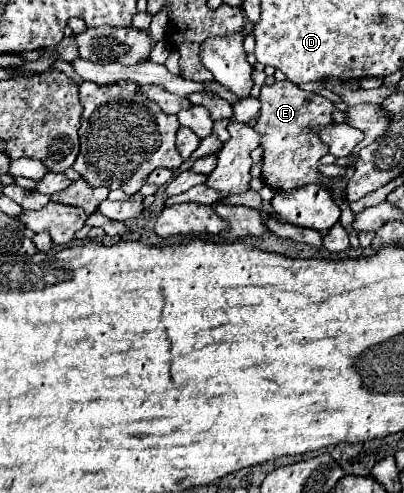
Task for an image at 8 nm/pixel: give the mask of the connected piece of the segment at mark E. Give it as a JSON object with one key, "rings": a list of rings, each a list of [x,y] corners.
{"rings":[[[276,81],[274,85],[264,85],[260,91],[260,117],[256,123],[256,131],[260,135],[262,153],[262,179],[268,187],[276,191],[290,191],[296,187],[304,187],[308,183],[316,183],[324,189],[330,189],[330,179],[318,173],[320,157],[324,157],[326,145],[314,135],[314,127],[322,127],[332,123],[332,101],[324,99],[322,95],[314,95],[302,91],[292,81]]]}

